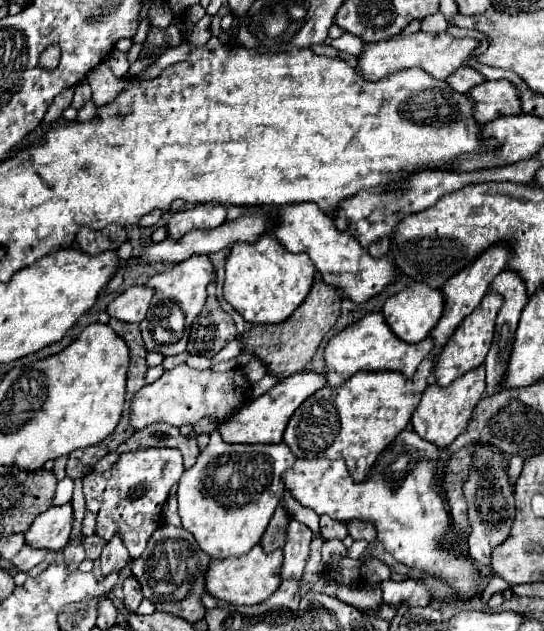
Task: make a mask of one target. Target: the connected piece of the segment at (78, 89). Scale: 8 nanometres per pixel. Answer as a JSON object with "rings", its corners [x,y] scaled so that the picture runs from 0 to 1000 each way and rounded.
{"rings":[[[153,125],[138,136],[136,154],[132,158],[132,168],[136,171],[149,173],[151,166],[158,163],[158,160],[165,158],[169,152],[169,144],[160,125]]]}

